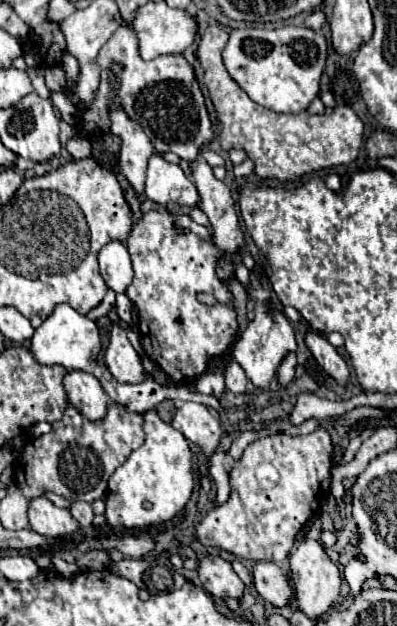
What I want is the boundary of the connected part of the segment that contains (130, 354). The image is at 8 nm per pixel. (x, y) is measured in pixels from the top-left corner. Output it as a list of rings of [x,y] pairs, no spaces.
[[[116,323],[112,325],[110,345],[106,349],[104,363],[118,383],[142,383],[146,379],[140,355],[130,345],[126,331],[120,329]]]

